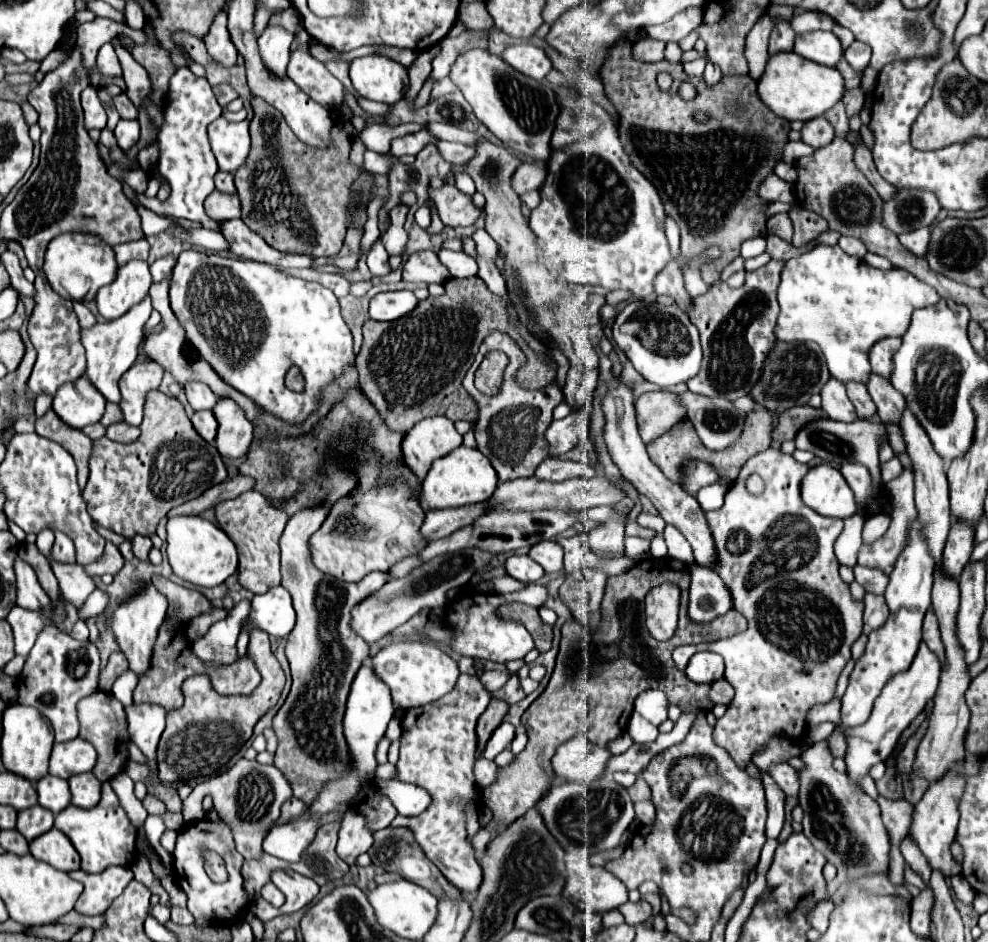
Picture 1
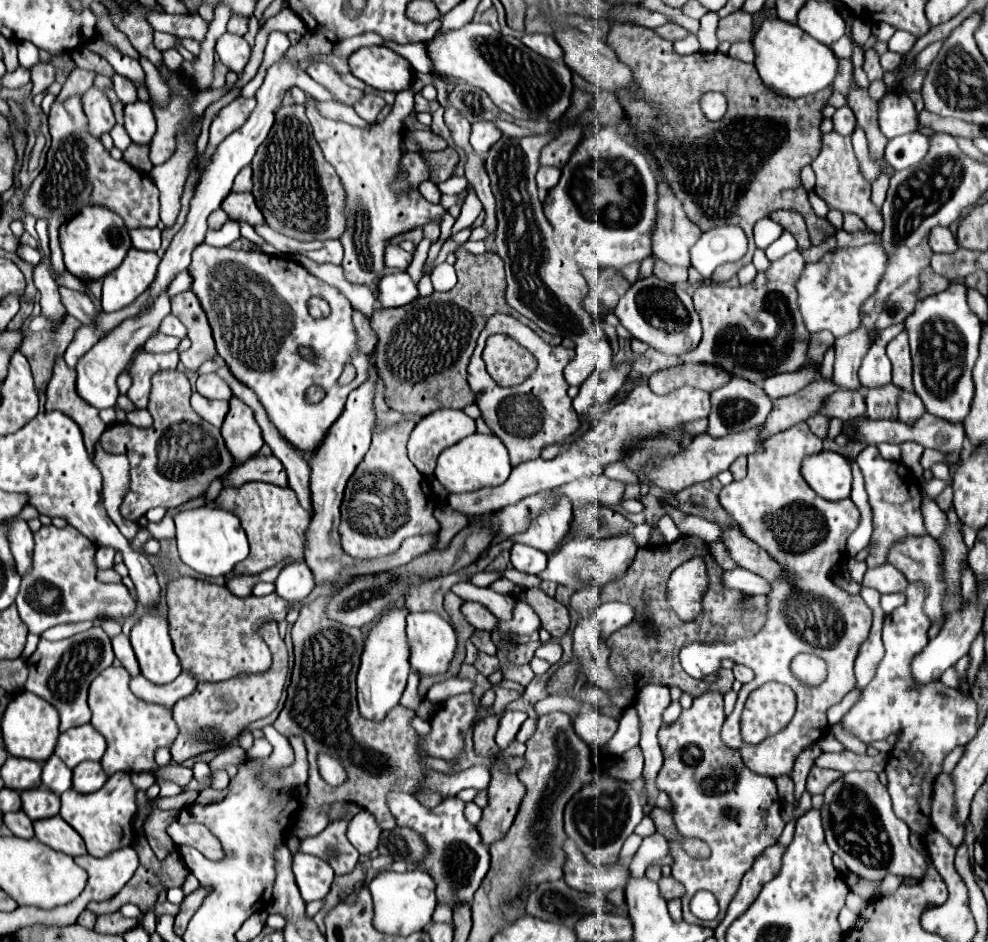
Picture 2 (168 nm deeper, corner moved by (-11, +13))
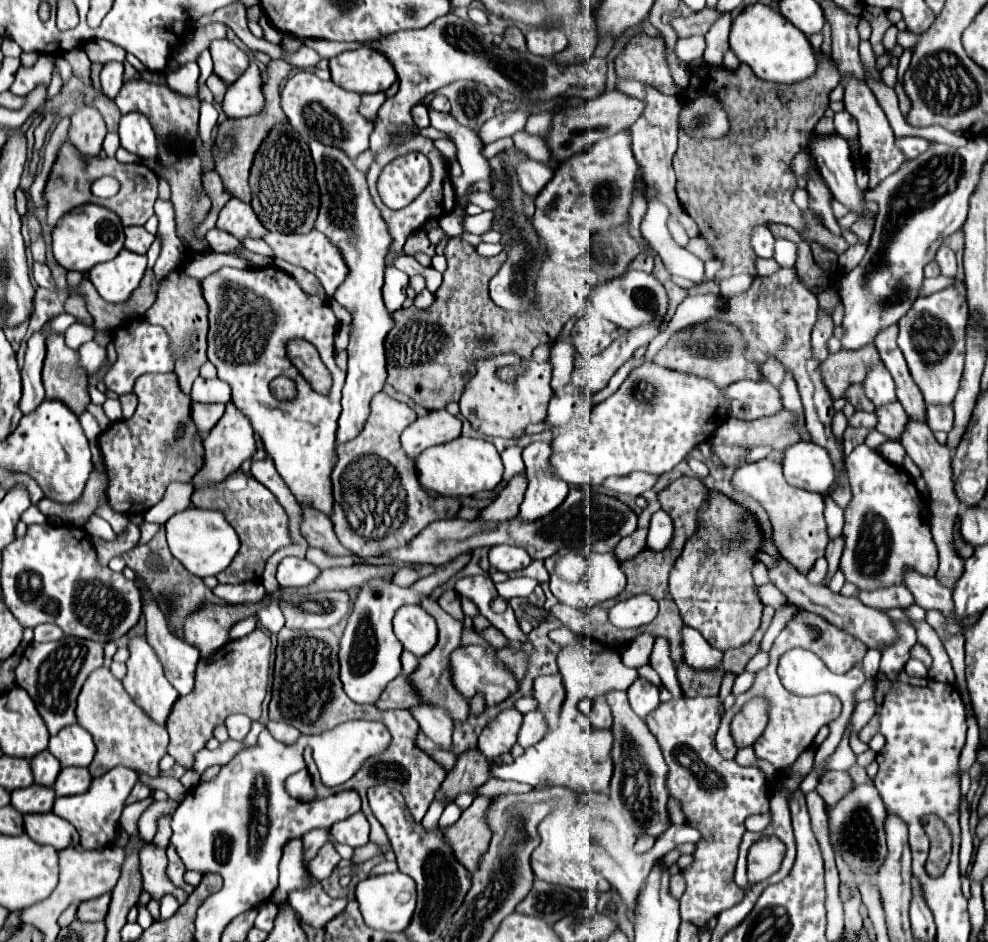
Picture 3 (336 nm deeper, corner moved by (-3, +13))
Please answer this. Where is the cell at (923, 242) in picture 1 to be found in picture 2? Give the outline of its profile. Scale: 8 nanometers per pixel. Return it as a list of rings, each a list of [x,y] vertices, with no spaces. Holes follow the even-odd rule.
[[[934,227],[930,231],[930,247],[934,253],[954,253],[958,243],[948,227]]]

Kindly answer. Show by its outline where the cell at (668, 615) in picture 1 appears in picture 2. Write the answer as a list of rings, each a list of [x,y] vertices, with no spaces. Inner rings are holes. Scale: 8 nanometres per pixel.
[[[690,559],[672,571],[666,597],[682,621],[692,621],[702,611],[702,597],[708,585],[702,559]]]

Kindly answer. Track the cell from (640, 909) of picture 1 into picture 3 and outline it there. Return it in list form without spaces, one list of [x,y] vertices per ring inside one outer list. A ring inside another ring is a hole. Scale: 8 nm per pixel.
[[[678,871],[676,875],[672,875],[672,881],[670,881],[670,893],[672,893],[676,899],[680,899],[682,893],[684,893],[684,889],[686,889],[686,881],[684,881],[682,873]]]

